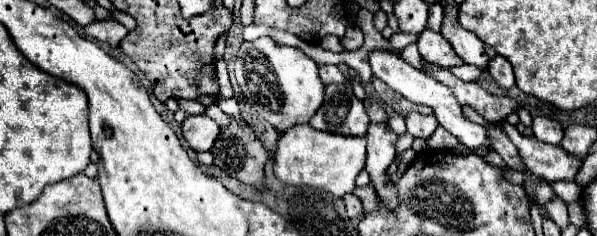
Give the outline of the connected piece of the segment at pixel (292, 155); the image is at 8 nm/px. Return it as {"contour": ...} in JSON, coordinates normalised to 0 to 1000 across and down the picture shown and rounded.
{"contour":[[[518,525],[484,542],[471,568],[461,636],[461,746],[484,788],[524,788],[561,831],[595,805],[595,754],[611,712],[611,585],[564,576],[521,542]]]}

